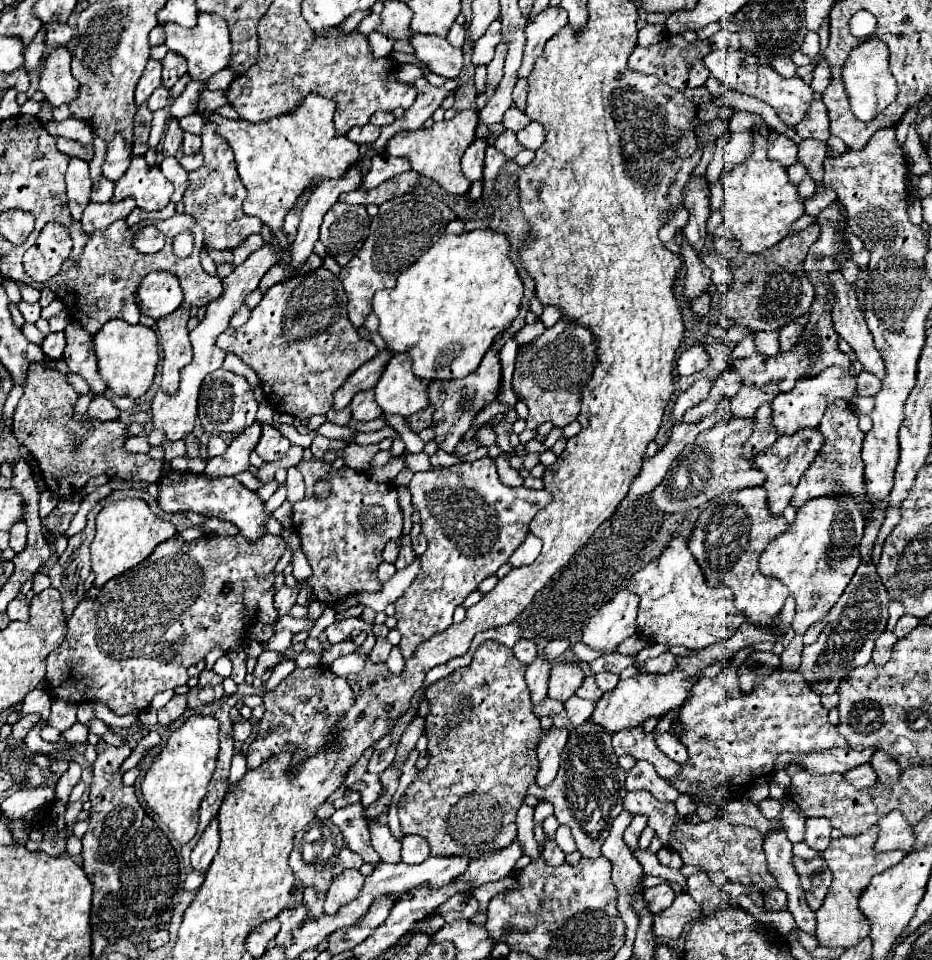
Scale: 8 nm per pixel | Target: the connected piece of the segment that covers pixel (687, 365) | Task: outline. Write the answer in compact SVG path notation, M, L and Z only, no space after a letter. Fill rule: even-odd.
M702 345L690 347L678 359L678 365L676 365L678 375L692 375L698 371L704 371L708 367L708 361L710 361L710 357Z

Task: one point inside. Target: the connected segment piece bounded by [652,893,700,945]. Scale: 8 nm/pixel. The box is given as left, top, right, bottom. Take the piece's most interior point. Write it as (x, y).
(668, 924)

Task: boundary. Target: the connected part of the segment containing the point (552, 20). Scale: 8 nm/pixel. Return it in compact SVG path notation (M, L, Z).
M546 7L542 13L536 15L534 21L526 27L526 47L524 47L524 61L518 71L520 77L526 77L536 61L536 57L542 53L546 41L562 31L568 25L568 15L562 11L562 7Z

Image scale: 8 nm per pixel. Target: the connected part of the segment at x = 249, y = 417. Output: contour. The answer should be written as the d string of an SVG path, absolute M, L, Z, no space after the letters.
M218 369L206 375L202 387L200 387L200 399L198 399L198 419L202 427L208 433L242 433L250 423L256 421L258 403L254 401L254 395L250 391L250 385L246 377Z

